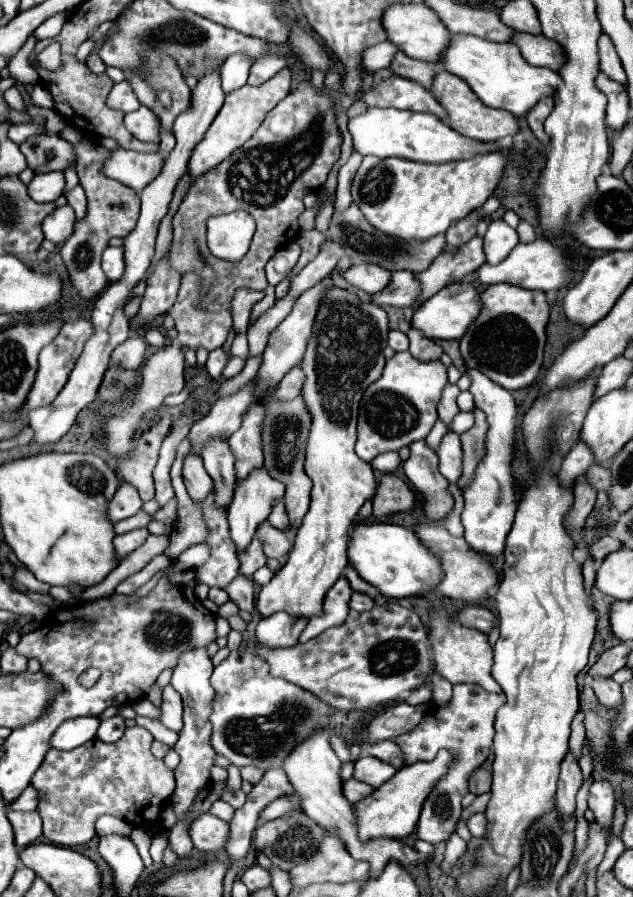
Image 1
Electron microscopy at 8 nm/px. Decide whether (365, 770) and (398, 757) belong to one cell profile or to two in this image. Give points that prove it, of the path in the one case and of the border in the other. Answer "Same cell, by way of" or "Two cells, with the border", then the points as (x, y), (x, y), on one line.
Two cells, with the border (365, 753), (375, 756), (397, 769)

